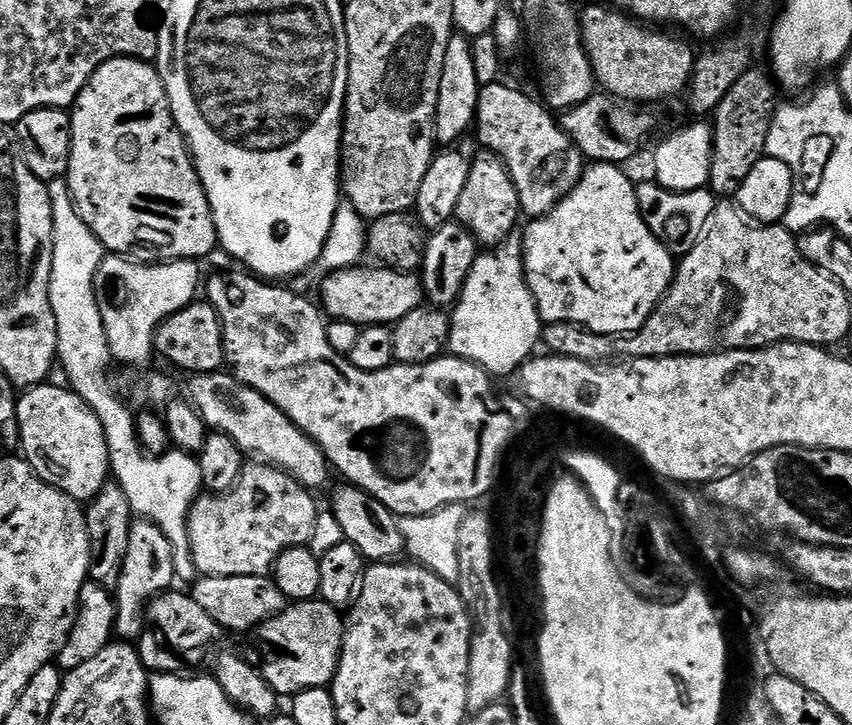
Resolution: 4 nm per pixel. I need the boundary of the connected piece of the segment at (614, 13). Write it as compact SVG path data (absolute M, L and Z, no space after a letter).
M592 4L578 16L580 37L592 63L592 75L595 76L597 85L609 96L615 96L625 102L639 102L644 106L650 105L648 103L651 100L668 100L671 96L678 95L680 91L684 92L692 80L697 57L697 53L694 50L692 52L691 46L686 41L671 36L668 33L671 31L649 26L623 10L604 4Z

